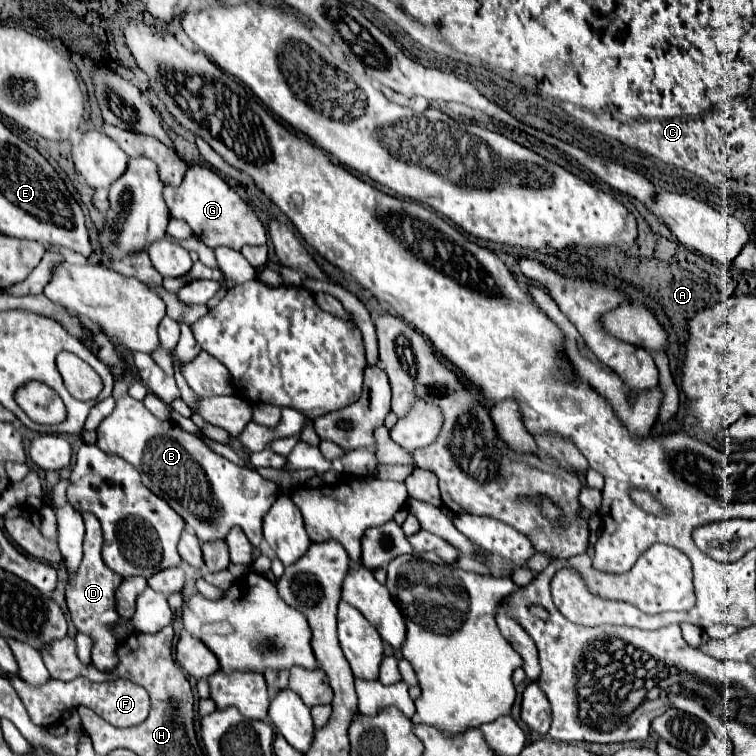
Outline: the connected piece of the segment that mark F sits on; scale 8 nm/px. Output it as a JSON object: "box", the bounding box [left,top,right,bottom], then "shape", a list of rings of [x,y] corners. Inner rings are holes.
{"box":[10,675,150,727],"shape":[[[10,675],[10,681],[16,687],[20,699],[24,701],[24,705],[28,709],[28,715],[32,717],[32,721],[36,725],[54,725],[62,719],[64,711],[70,711],[78,705],[84,705],[84,707],[94,709],[110,725],[132,727],[132,725],[142,723],[148,717],[148,709],[150,709],[148,693],[140,685],[126,681],[126,679],[112,681],[112,683],[92,683],[86,677],[76,677],[72,681],[62,681],[62,679],[50,677],[42,685],[30,685],[24,679],[20,679],[18,675]]]}

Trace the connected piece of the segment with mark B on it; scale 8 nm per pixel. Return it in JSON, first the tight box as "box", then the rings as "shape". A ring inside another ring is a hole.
{"box":[96,369,278,547],"shape":[[[132,369],[124,371],[120,379],[116,379],[114,399],[116,407],[112,415],[108,415],[98,427],[96,445],[106,451],[128,459],[140,473],[144,485],[160,495],[176,513],[180,513],[188,527],[198,535],[200,541],[216,541],[228,535],[228,531],[238,525],[250,539],[254,547],[262,543],[262,523],[264,515],[272,507],[278,495],[278,485],[274,481],[264,479],[256,469],[246,465],[236,465],[226,457],[214,453],[202,439],[184,429],[176,427],[172,421],[160,421],[154,417],[142,401],[136,401],[128,395],[128,387],[134,383]],[[198,501],[206,501],[208,505],[214,501],[216,515],[202,519],[194,513]]]}

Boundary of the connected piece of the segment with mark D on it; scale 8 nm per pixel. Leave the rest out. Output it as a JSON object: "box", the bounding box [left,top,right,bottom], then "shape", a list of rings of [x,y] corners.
{"box":[66,513,124,671],"shape":[[[82,513],[84,525],[86,525],[86,535],[84,535],[84,559],[78,569],[78,575],[74,581],[66,585],[66,603],[70,609],[70,617],[80,633],[86,633],[92,639],[92,663],[100,671],[114,671],[118,665],[118,645],[120,641],[114,635],[114,625],[122,619],[120,613],[116,611],[116,589],[124,581],[122,575],[116,575],[104,565],[102,559],[102,527],[96,515],[92,513]]]}

